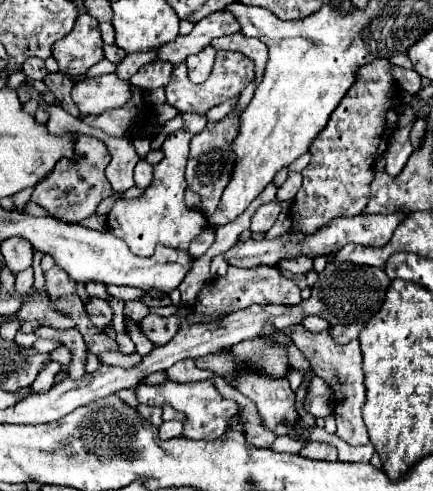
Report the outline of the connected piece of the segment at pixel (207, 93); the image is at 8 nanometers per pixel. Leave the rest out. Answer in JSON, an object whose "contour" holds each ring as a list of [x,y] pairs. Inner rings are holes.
{"contour":[[[218,51],[216,53],[214,67],[212,67],[212,73],[210,73],[210,77],[204,83],[194,85],[188,79],[186,65],[184,63],[178,63],[174,67],[174,71],[172,71],[170,83],[164,89],[166,89],[168,105],[176,107],[180,113],[192,111],[192,113],[202,113],[204,115],[214,105],[220,105],[222,101],[226,101],[230,97],[236,97],[252,79],[254,79],[254,63],[248,57],[244,57],[242,53],[232,53],[232,51]]]}

